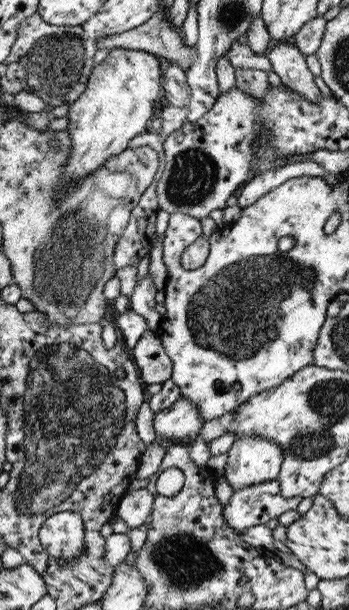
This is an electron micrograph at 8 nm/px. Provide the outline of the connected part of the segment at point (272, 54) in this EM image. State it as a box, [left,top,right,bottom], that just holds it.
[266,42,320,102]

